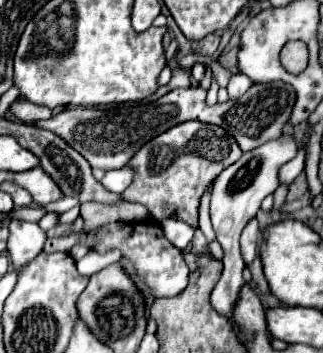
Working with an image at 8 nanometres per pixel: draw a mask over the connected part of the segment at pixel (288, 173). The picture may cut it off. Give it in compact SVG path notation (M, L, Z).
M299 150L299 154L293 160L289 160L285 166L281 166L279 184L291 184L303 172L303 166L305 166L305 154L303 154L303 150Z

